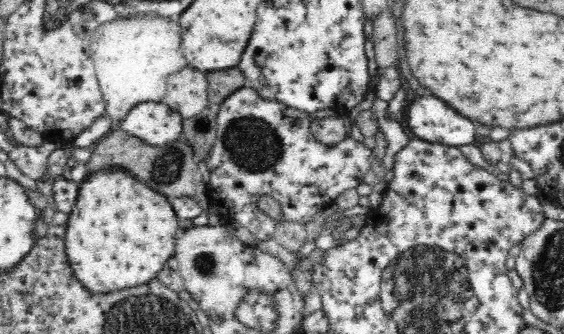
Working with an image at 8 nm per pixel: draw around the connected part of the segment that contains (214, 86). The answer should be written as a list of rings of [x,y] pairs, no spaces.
[[[237,66],[223,71],[207,72],[208,100],[218,107],[230,94],[247,86],[245,75]]]

